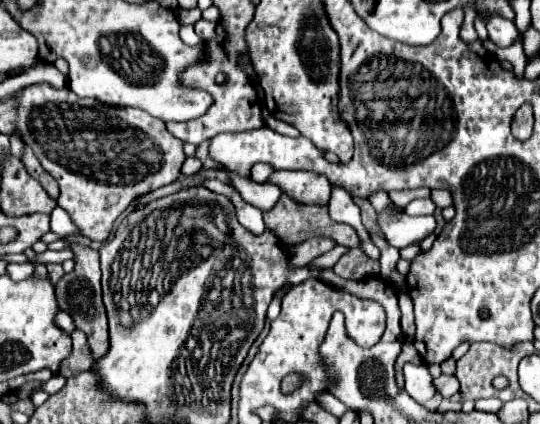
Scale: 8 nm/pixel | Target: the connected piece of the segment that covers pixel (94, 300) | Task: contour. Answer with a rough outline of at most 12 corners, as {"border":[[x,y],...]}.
{"border":[[74,245],[76,267],[58,281],[60,309],[108,349],[98,251]]}

